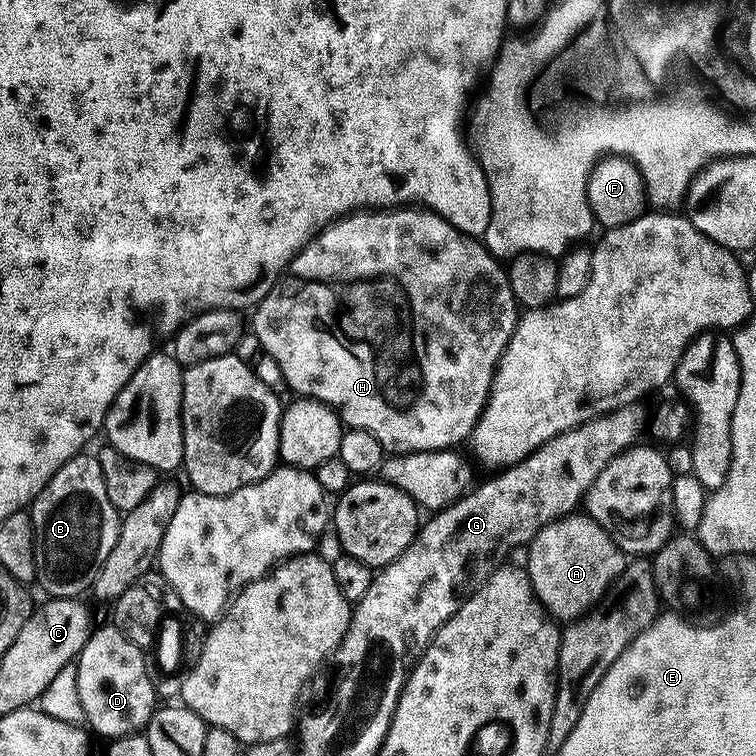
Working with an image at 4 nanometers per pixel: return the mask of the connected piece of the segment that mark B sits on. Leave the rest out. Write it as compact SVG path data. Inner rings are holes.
M95 455L70 458L30 505L34 530L35 583L52 598L76 598L93 587L100 567L118 542L121 513L106 494L102 466Z

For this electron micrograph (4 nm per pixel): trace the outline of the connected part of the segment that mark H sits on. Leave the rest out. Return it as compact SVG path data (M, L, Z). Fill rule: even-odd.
M401 206L395 210L361 210L329 224L322 232L316 233L315 240L307 244L299 259L320 260L324 272L336 272L336 280L323 284L316 276L288 276L277 280L276 285L255 305L251 313L252 324L256 327L256 340L268 351L276 363L280 376L296 391L300 398L321 400L329 408L335 408L336 415L348 428L366 430L382 442L385 453L439 452L452 450L471 437L474 426L488 400L496 367L516 329L518 305L508 285L508 273L501 261L493 256L475 236L467 236L450 222L442 219L437 212L419 206Z

